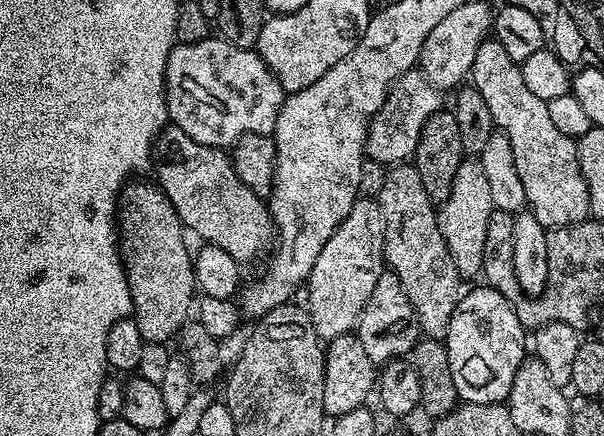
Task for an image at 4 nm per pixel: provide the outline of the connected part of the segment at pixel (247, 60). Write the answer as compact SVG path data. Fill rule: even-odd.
M221 37L178 43L170 50L166 62L166 114L173 126L184 129L184 133L188 133L192 141L200 141L200 145L230 149L241 135L269 136L283 102L284 92L280 81L268 69L257 50L237 47Z

